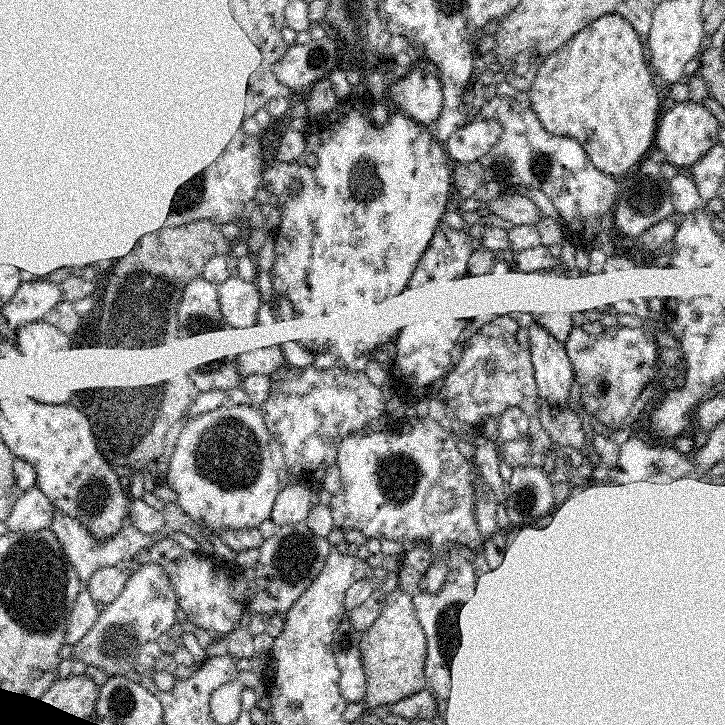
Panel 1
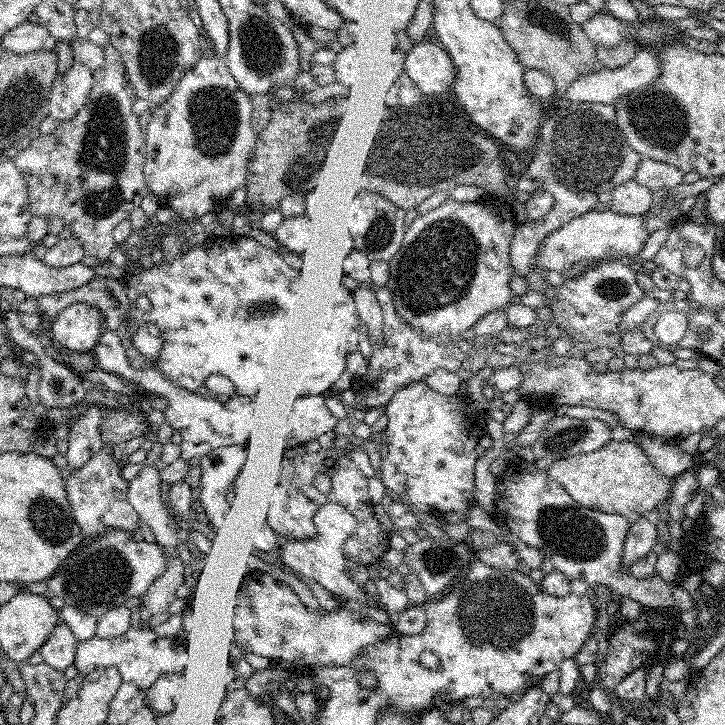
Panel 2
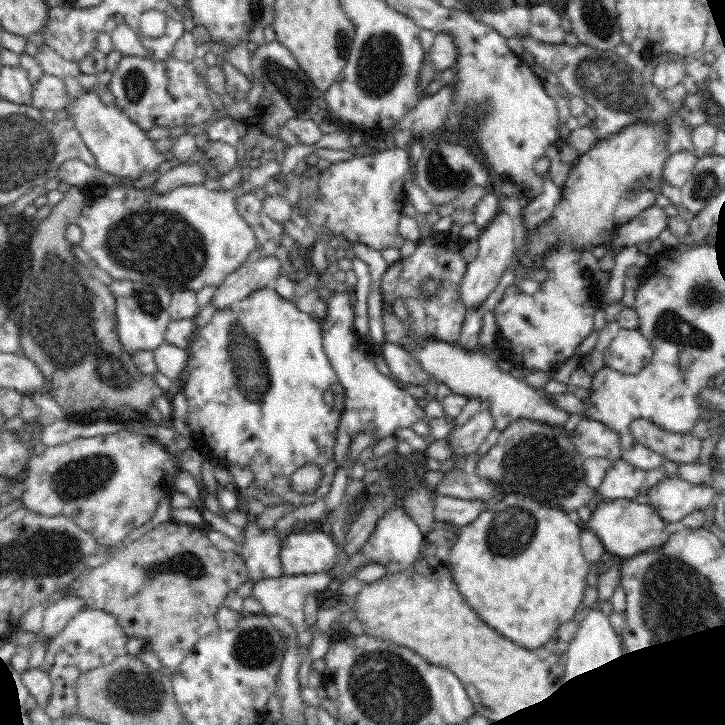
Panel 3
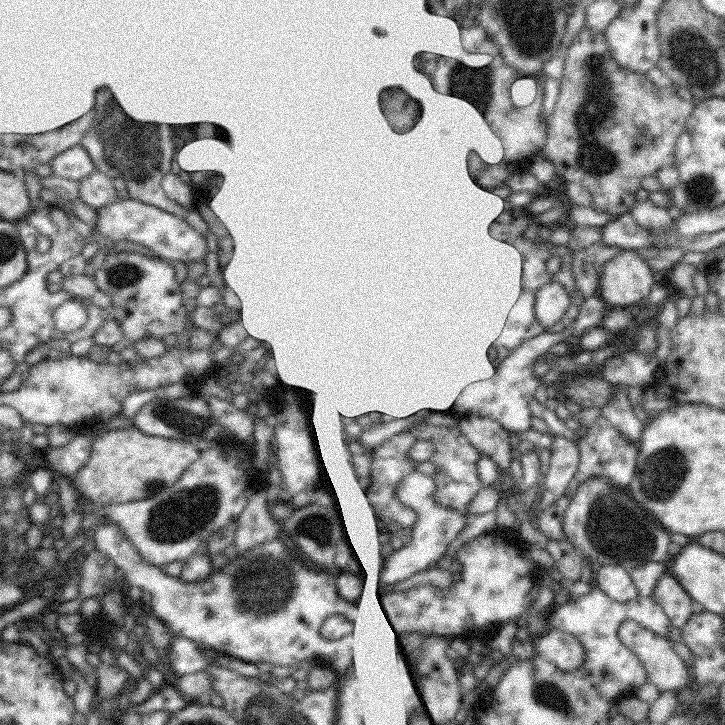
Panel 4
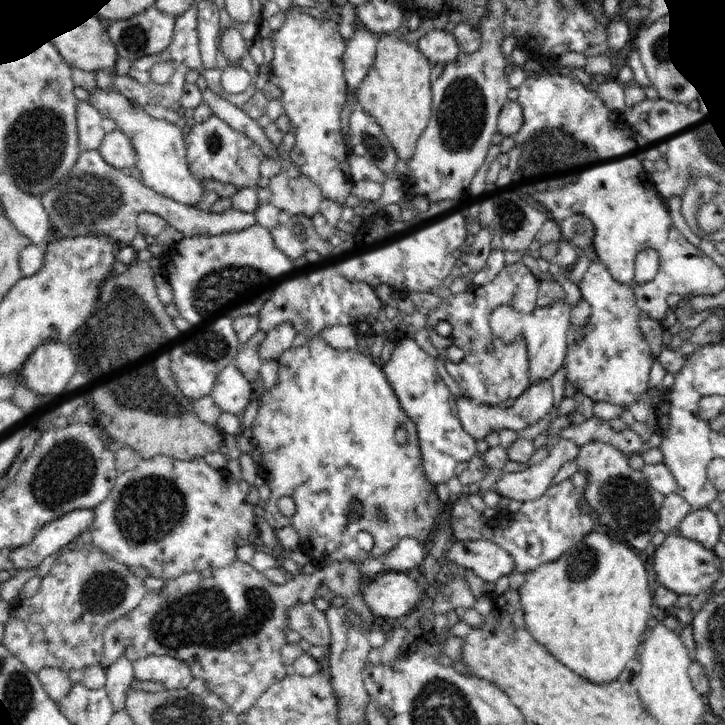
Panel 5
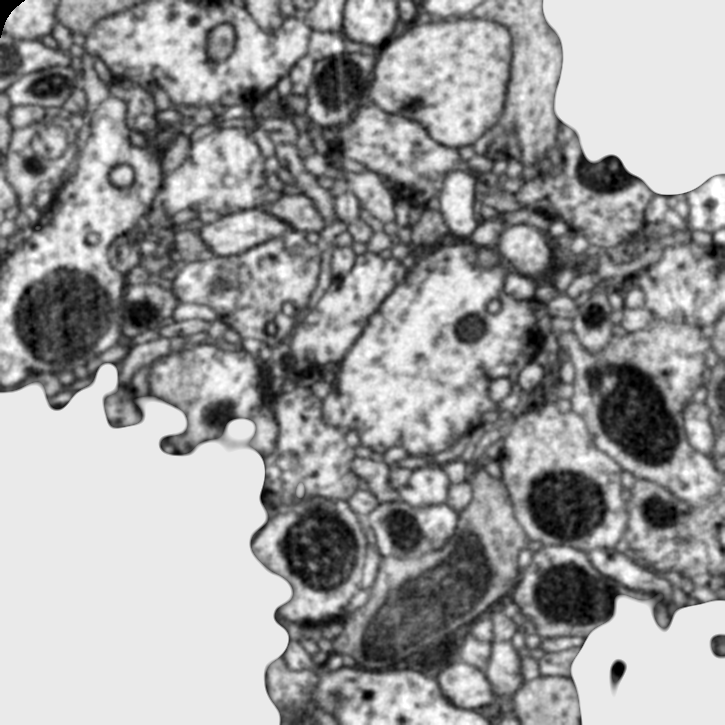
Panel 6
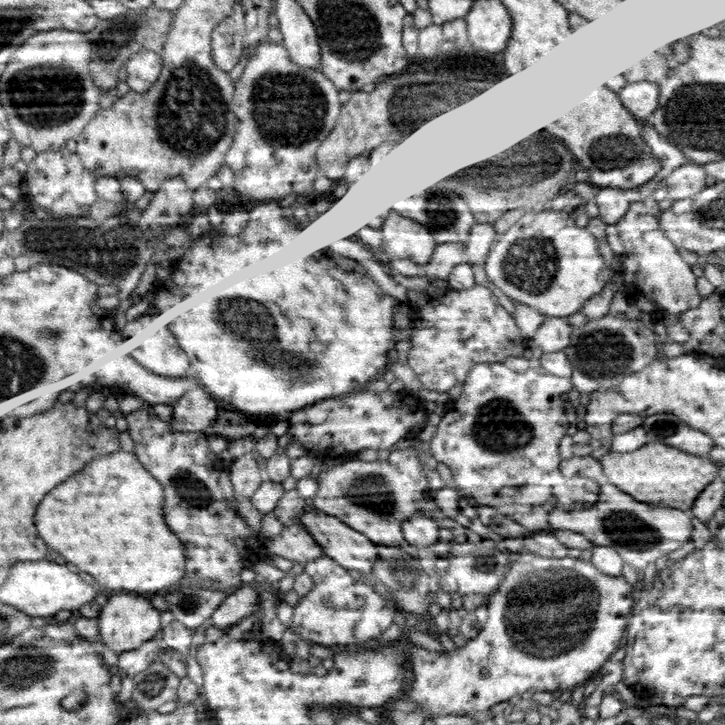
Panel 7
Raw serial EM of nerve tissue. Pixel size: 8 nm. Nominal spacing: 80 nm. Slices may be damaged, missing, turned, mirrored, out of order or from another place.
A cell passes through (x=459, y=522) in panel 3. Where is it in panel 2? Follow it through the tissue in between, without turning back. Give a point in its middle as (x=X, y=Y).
(x=84, y=437)

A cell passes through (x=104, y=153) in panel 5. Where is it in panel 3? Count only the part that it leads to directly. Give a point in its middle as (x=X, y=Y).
(x=50, y=92)

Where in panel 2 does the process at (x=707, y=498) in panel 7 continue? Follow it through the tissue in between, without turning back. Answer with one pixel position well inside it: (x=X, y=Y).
(x=642, y=536)

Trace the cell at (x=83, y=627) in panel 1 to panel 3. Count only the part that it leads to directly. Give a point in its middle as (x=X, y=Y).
(x=13, y=84)

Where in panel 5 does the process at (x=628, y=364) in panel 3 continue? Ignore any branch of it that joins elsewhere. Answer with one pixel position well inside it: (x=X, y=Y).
(x=721, y=414)

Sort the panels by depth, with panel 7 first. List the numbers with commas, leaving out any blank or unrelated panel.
7, 1, 6, 5, 2, 4, 3

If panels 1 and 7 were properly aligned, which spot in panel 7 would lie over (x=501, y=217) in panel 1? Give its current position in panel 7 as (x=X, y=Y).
(x=257, y=473)

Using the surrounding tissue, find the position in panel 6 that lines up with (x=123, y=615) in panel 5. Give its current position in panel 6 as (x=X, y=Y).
(x=670, y=486)

